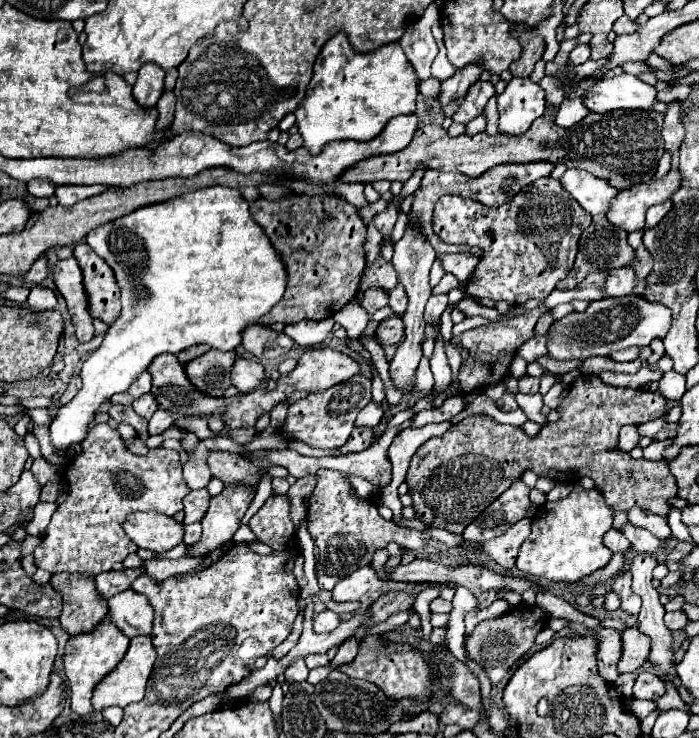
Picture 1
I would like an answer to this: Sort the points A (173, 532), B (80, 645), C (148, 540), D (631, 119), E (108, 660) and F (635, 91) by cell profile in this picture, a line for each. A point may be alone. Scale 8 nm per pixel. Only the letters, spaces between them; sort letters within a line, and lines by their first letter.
A C
B E
D
F

